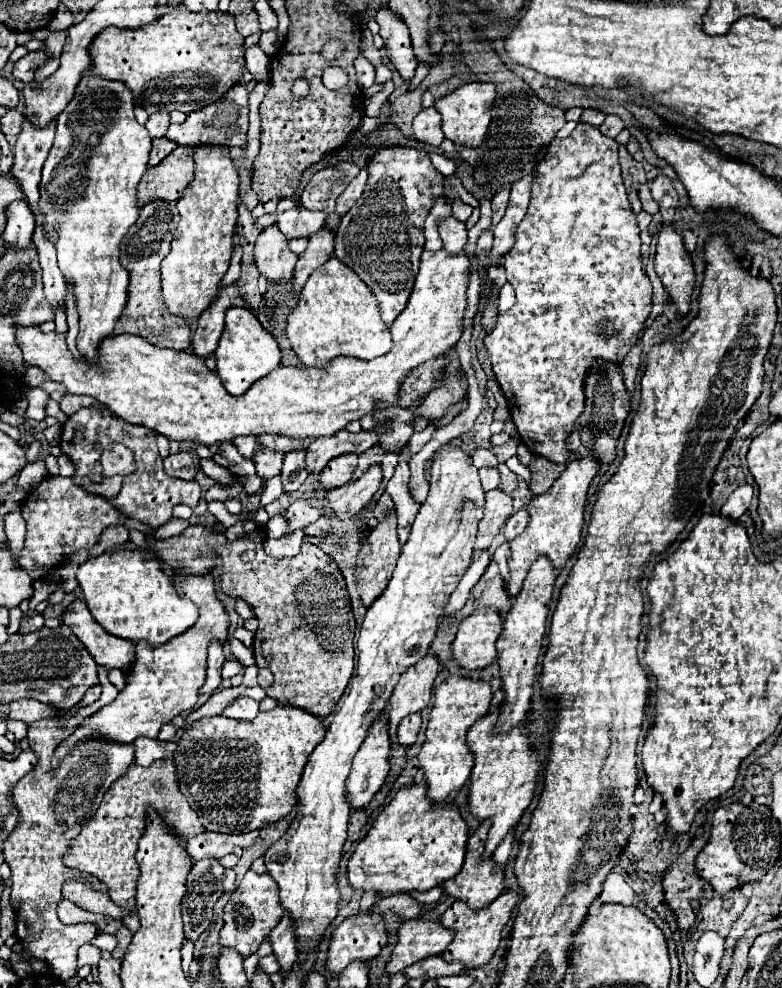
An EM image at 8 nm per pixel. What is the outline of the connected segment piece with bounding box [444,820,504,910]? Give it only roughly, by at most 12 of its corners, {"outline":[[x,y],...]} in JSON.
{"outline":[[490,820],[468,840],[448,896],[486,908],[504,892],[504,868],[484,858]]}

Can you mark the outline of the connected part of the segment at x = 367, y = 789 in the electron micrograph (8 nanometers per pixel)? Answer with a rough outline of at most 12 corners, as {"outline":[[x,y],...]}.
{"outline":[[386,712],[354,756],[346,794],[362,810],[388,774]]}

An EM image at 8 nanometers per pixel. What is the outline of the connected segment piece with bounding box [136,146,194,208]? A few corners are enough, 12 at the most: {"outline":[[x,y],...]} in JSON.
{"outline":[[178,146],[138,184],[138,208],[178,200],[194,176],[192,148]]}

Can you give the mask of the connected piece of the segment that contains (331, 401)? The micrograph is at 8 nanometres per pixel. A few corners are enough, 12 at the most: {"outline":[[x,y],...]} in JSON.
{"outline":[[424,250],[394,346],[230,396],[202,358],[18,326],[26,366],[202,444],[320,438],[396,402],[462,336],[470,260]]}

